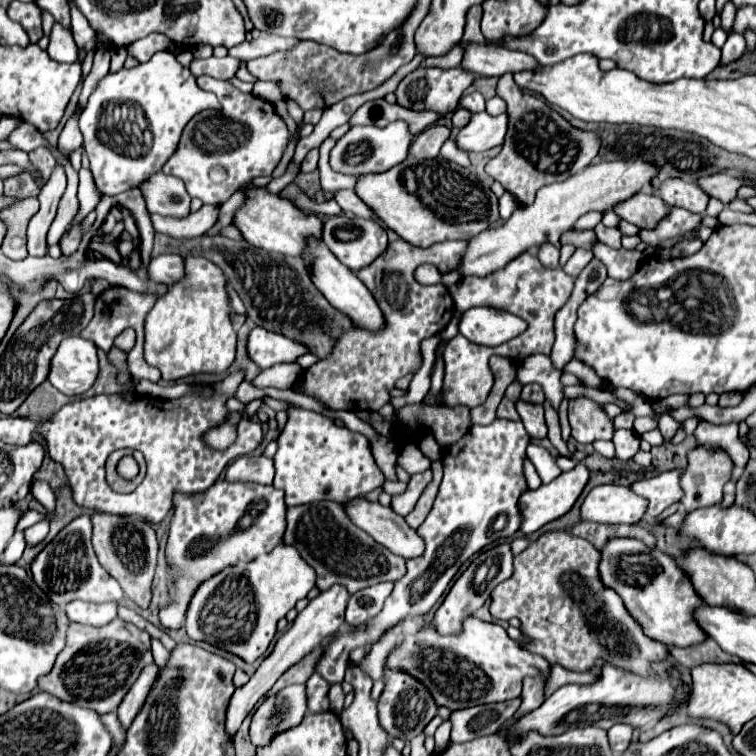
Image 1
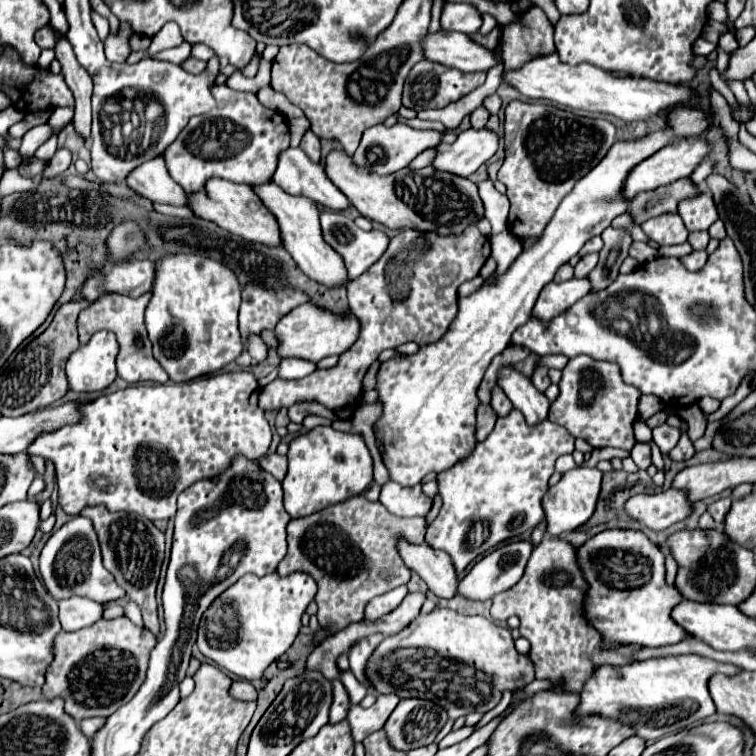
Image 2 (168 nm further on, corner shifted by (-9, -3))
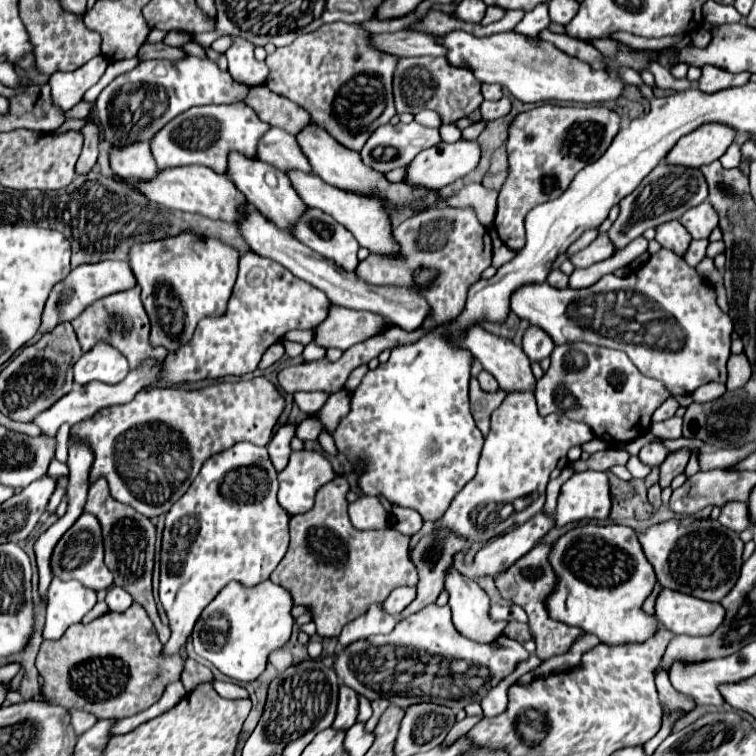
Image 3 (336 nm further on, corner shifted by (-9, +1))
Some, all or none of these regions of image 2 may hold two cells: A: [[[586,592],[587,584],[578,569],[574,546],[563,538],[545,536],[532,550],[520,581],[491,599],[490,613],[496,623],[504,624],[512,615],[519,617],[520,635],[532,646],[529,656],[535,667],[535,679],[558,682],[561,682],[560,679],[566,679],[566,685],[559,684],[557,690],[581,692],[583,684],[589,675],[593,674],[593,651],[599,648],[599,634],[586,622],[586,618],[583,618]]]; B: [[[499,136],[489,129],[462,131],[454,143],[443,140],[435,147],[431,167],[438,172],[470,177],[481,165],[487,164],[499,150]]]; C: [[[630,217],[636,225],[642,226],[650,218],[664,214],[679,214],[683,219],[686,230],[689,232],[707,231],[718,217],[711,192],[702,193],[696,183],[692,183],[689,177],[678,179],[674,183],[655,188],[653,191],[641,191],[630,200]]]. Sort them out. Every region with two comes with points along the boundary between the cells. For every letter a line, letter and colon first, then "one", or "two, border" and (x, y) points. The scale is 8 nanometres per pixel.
A: one
B: one
C: two, border (700, 191), (693, 197), (682, 200), (677, 206), (677, 213)

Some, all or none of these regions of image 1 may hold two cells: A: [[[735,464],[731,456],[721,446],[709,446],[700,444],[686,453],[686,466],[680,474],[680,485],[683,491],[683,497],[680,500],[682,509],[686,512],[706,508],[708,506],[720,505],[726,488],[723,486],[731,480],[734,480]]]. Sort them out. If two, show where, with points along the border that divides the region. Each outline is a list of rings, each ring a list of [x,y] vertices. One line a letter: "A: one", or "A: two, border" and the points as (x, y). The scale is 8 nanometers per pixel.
A: one

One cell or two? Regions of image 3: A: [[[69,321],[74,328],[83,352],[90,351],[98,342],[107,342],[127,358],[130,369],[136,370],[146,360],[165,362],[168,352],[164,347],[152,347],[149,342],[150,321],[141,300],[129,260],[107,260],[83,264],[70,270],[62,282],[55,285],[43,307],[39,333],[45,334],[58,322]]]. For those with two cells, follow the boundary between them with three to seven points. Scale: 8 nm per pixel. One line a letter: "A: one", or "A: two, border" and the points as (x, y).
A: two, border (137, 284), (125, 290), (107, 294), (90, 304), (69, 321)

